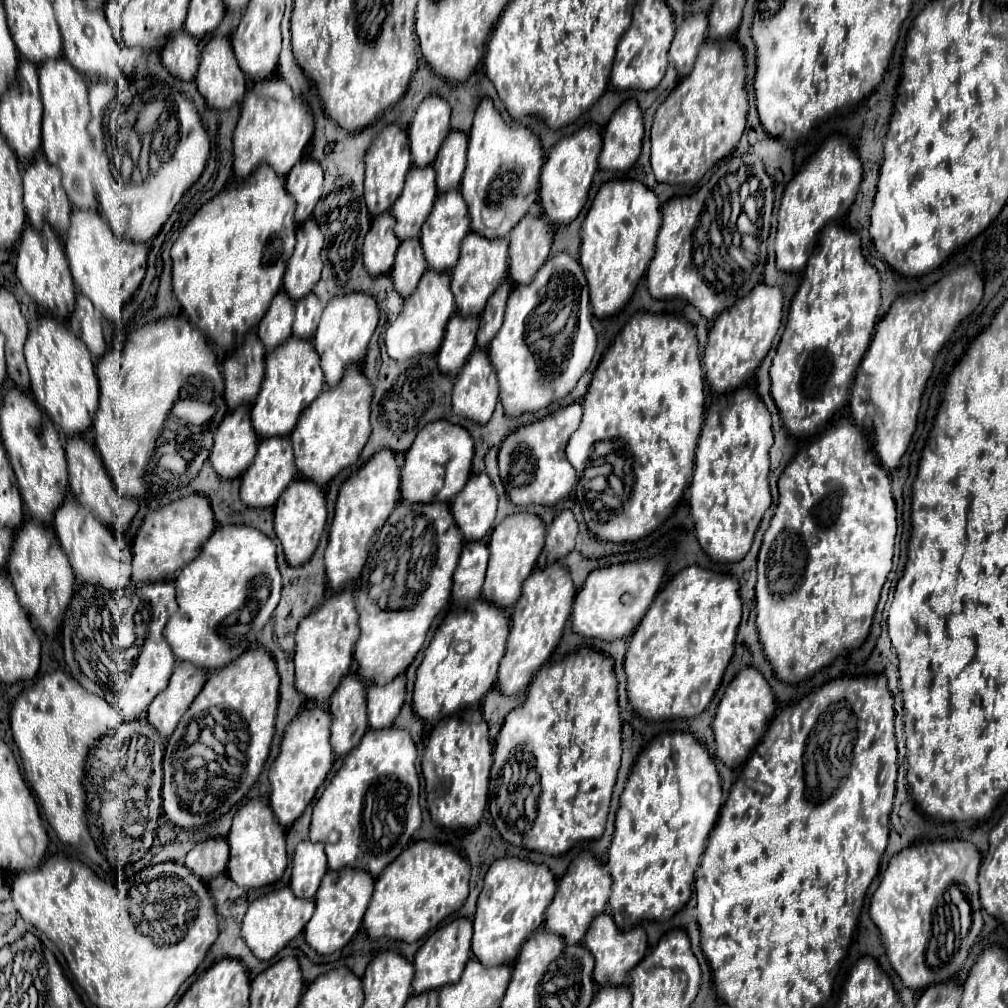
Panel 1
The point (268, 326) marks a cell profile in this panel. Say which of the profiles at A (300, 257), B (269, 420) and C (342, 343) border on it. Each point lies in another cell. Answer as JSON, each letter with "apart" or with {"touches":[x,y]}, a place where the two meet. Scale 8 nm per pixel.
{"A":{"touches":[288,295]},"B":{"touches":[278,345]},"C":"apart"}

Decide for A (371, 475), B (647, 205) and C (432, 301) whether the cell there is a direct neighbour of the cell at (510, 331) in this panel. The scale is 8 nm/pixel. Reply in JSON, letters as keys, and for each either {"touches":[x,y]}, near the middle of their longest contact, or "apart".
{"A":"apart","B":{"touches":[587,287]},"C":"apart"}

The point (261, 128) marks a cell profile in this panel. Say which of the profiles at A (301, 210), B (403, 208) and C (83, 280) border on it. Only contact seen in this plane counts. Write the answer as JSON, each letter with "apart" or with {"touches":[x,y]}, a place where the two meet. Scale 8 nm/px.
{"A":{"touches":[294,165]},"B":"apart","C":"apart"}

